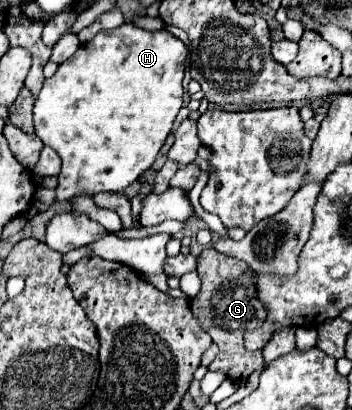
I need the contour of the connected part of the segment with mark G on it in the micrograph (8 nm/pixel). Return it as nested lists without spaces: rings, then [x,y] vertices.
[[[207,248],[201,252],[197,272],[201,276],[201,292],[191,302],[191,312],[219,346],[219,354],[209,364],[209,370],[219,370],[229,380],[245,382],[253,372],[265,368],[263,352],[249,352],[243,342],[245,330],[261,328],[267,316],[253,286],[253,272],[241,260],[229,258],[215,248]]]

